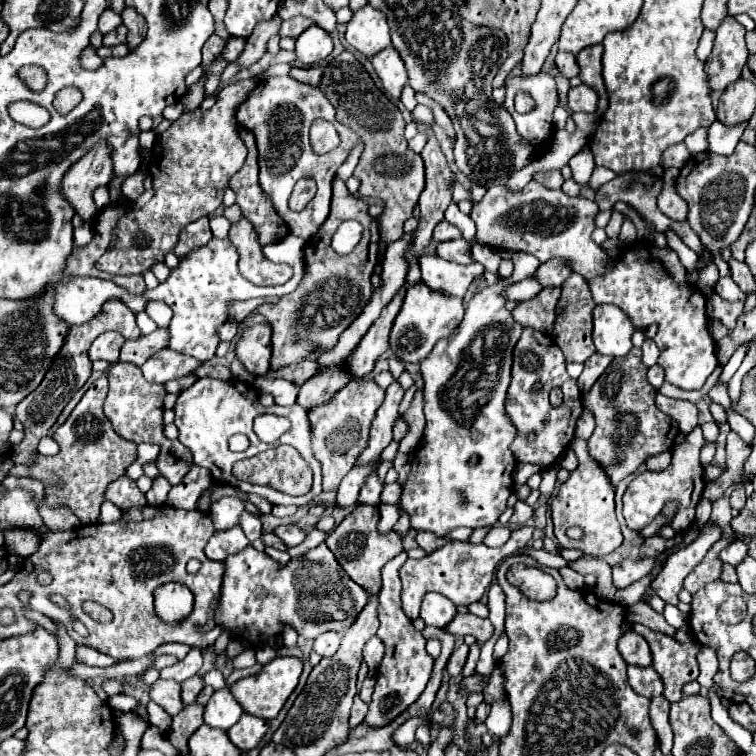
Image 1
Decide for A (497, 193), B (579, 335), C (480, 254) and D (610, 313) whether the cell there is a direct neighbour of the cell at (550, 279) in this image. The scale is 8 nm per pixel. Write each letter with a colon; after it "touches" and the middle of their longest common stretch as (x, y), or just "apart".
A: touches (562, 258)
B: touches (566, 279)
C: apart
D: apart

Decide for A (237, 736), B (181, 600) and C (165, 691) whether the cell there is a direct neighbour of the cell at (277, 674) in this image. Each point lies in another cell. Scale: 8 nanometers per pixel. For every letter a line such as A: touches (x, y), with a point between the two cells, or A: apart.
A: touches (257, 716)
B: apart
C: apart

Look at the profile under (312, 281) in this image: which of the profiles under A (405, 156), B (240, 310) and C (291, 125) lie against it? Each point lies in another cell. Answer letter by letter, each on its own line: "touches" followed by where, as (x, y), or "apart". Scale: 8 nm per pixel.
A: touches (378, 228)
B: touches (268, 303)
C: touches (329, 210)

